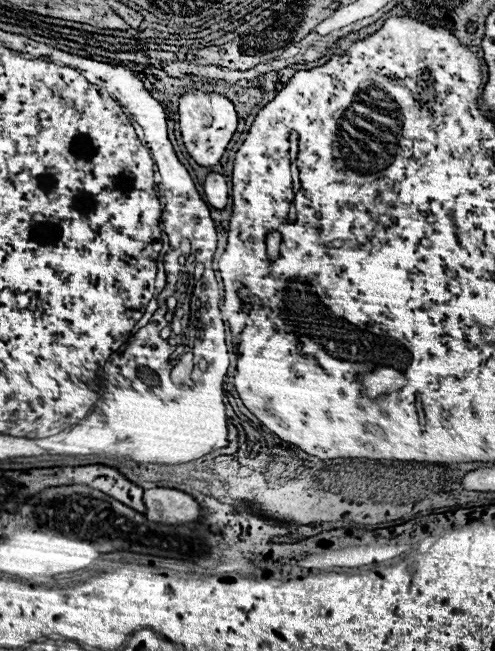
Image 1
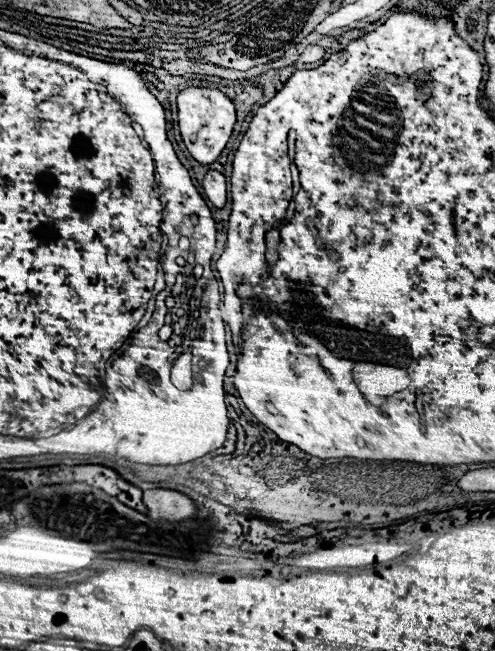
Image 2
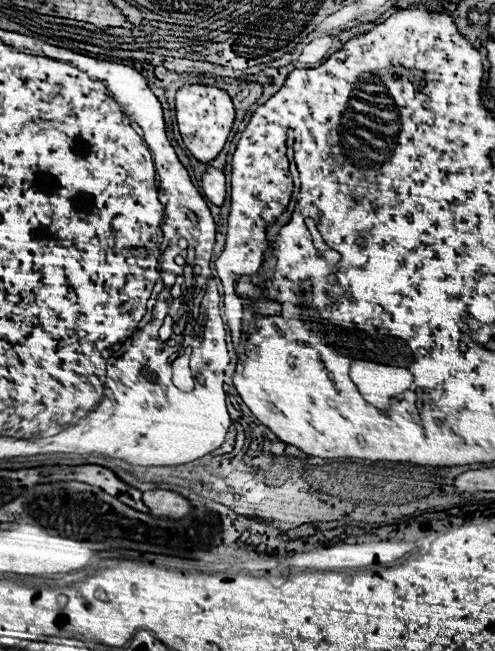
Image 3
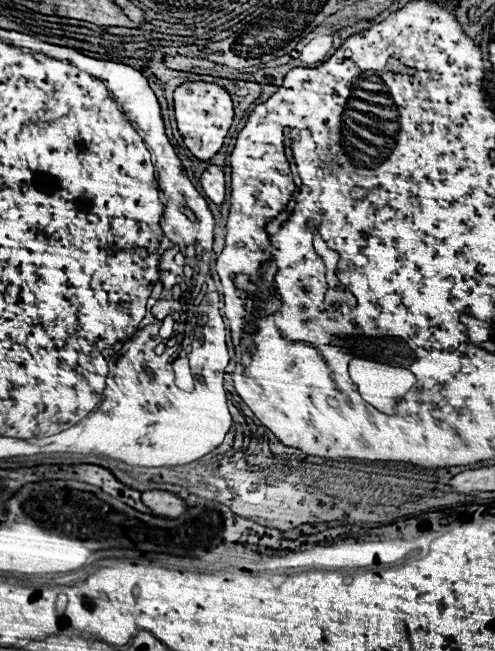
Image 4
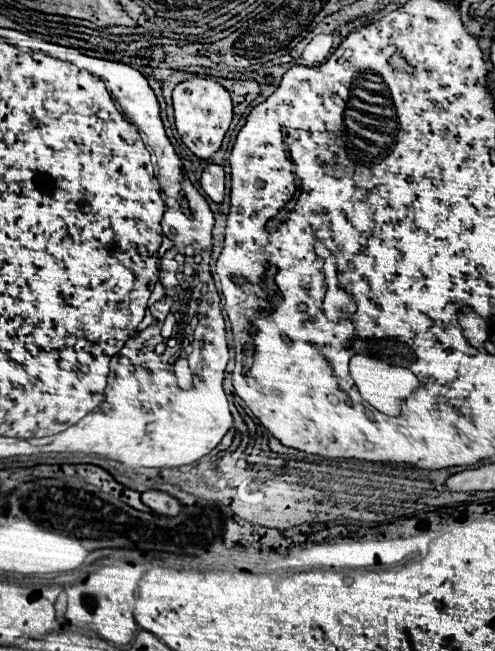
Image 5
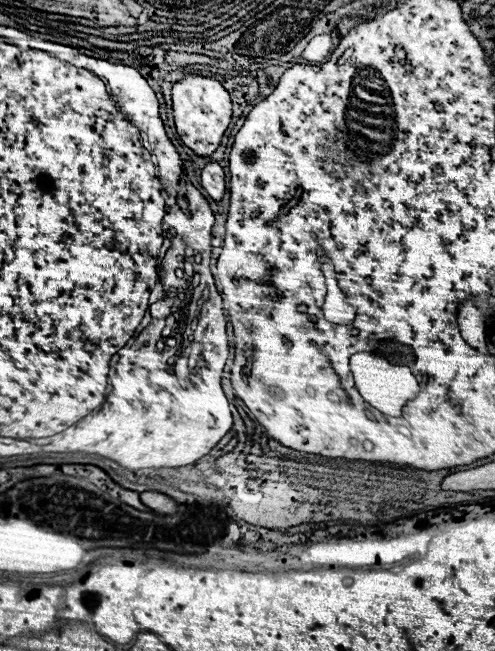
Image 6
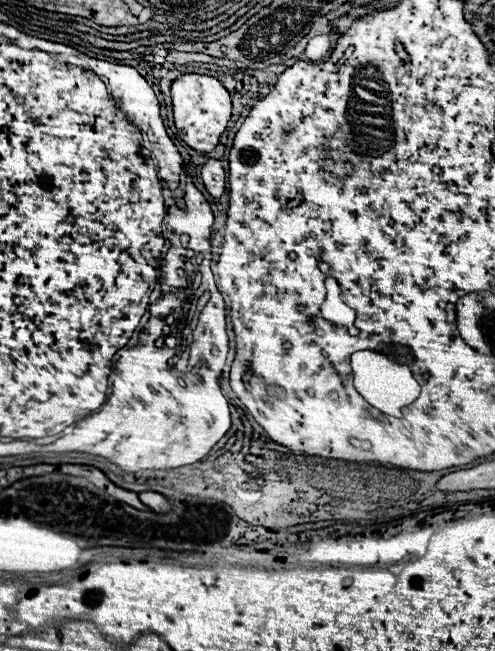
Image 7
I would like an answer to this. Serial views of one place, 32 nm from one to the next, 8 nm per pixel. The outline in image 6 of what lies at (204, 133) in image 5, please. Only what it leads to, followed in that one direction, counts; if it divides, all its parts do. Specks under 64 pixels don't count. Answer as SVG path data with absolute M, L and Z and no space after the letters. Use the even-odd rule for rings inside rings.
M188 74L172 86L172 102L176 130L182 142L198 156L210 156L220 146L220 140L232 118L232 102L226 88L214 78Z

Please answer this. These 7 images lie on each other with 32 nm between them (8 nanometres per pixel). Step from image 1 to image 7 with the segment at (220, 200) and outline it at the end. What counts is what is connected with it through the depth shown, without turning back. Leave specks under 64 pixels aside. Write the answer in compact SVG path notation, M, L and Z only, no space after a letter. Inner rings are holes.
M214 158L206 160L206 164L202 166L202 180L204 180L206 190L214 198L220 198L224 194L224 184L226 184L226 174L224 174L222 162L214 160Z

